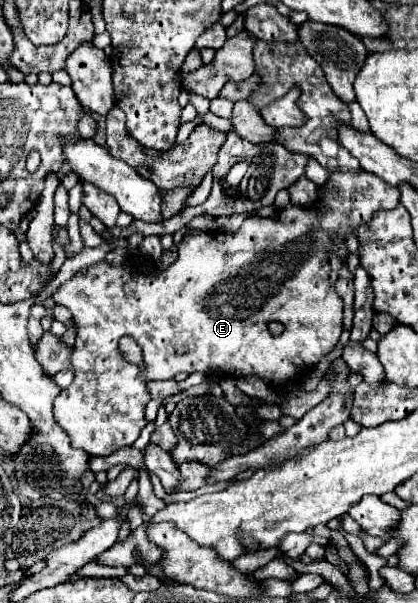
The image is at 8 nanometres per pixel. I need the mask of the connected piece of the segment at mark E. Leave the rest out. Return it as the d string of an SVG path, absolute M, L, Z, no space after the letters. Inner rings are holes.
M364 171L332 173L328 185L320 191L322 195L314 209L288 205L272 217L248 217L236 233L186 233L178 245L178 259L168 269L148 269L140 257L128 257L122 265L98 261L78 269L72 279L58 287L52 297L58 305L70 309L78 327L70 357L74 381L54 399L54 419L70 437L72 447L88 451L88 455L104 457L132 445L148 423L144 411L150 401L150 381L174 379L180 371L216 369L230 377L258 375L272 387L282 387L334 349L342 333L342 299L330 283L326 253L338 243L340 247L334 253L346 257L346 231L350 227L356 231L358 225L368 221L378 209L394 209L400 201L400 191ZM270 321L284 325L278 337L268 333ZM124 335L142 347L144 369L128 363L120 355L118 341Z

